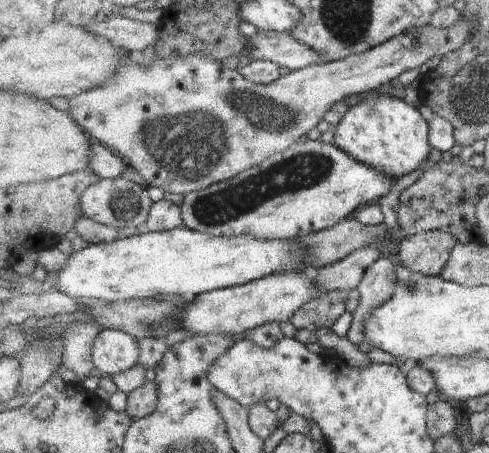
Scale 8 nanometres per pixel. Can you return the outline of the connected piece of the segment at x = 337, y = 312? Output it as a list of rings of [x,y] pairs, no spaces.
[[[327,291],[300,309],[290,322],[298,331],[308,329],[318,332],[320,329],[330,329],[346,312],[346,294],[345,291]]]

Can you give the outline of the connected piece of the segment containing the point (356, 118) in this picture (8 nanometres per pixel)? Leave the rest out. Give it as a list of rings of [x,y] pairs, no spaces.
[[[371,91],[361,104],[349,107],[334,130],[334,146],[395,180],[417,170],[431,152],[430,122],[400,96]]]

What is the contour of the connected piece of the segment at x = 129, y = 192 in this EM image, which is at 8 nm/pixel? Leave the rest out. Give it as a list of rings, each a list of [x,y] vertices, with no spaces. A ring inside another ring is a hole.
[[[125,178],[103,179],[97,181],[82,195],[82,210],[84,217],[91,218],[94,222],[121,229],[125,226],[138,228],[146,224],[150,218],[153,200],[149,196],[147,187],[139,186],[135,182],[129,182]]]

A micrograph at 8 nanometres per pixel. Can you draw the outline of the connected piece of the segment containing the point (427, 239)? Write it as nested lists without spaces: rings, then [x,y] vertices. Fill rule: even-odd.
[[[426,231],[402,240],[398,256],[400,262],[421,275],[437,277],[446,268],[458,241],[442,231]]]

